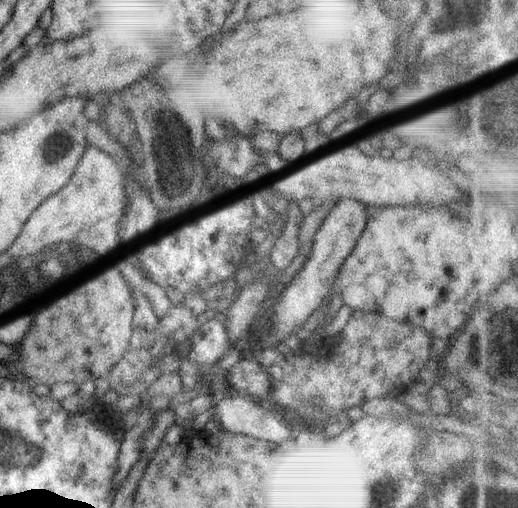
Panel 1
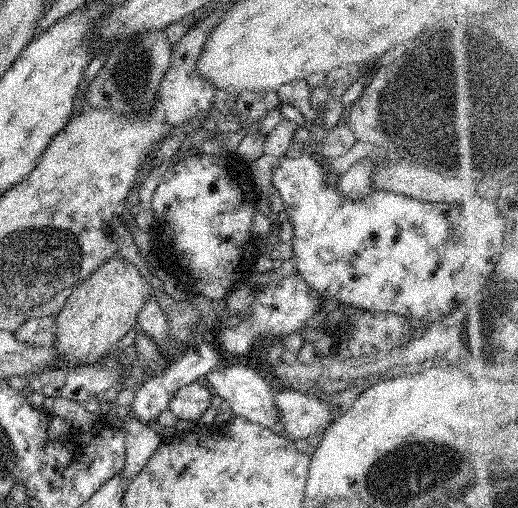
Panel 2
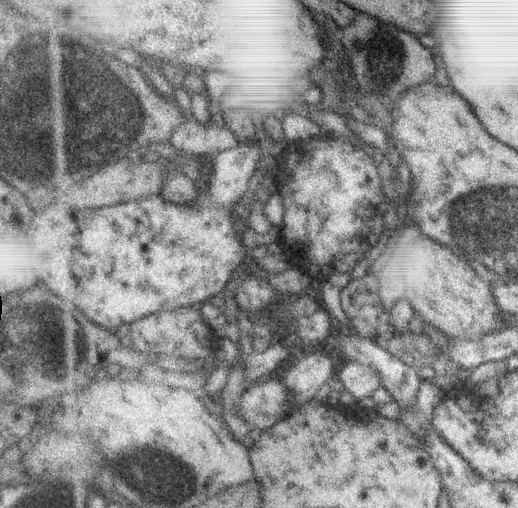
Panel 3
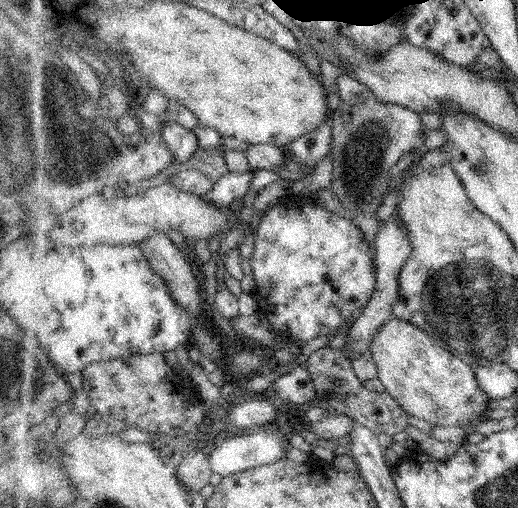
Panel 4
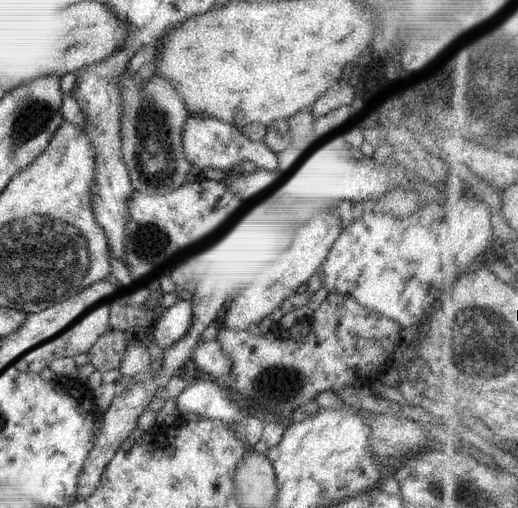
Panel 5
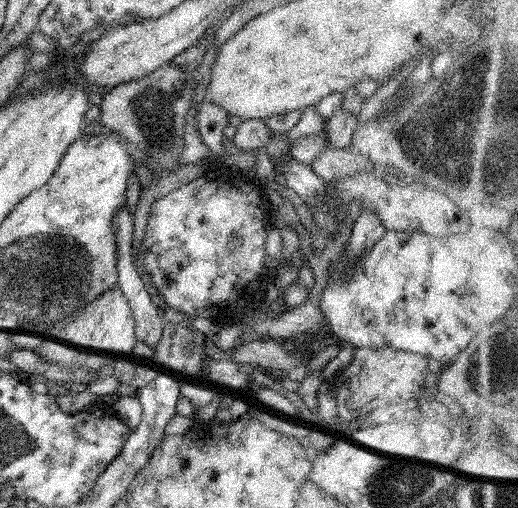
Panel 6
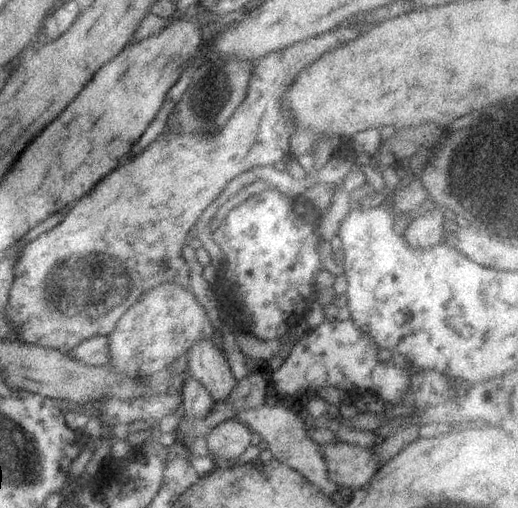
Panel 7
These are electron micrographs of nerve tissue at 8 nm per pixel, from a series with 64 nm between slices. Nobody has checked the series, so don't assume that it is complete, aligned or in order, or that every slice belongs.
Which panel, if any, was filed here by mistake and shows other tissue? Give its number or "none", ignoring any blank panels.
none

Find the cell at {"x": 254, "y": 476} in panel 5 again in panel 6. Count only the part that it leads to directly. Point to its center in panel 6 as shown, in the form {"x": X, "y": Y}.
{"x": 313, "y": 507}

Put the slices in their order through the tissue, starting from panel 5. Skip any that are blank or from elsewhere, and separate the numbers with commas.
5, 1, 4, 6, 3, 2, 7

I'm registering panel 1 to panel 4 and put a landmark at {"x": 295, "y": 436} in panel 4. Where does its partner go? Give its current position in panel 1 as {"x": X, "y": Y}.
{"x": 218, "y": 401}

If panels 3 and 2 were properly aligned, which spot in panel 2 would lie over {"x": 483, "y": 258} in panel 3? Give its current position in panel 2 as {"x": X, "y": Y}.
{"x": 54, "y": 294}

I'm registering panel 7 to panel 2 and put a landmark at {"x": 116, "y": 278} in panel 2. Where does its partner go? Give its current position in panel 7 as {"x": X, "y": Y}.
{"x": 168, "y": 308}

